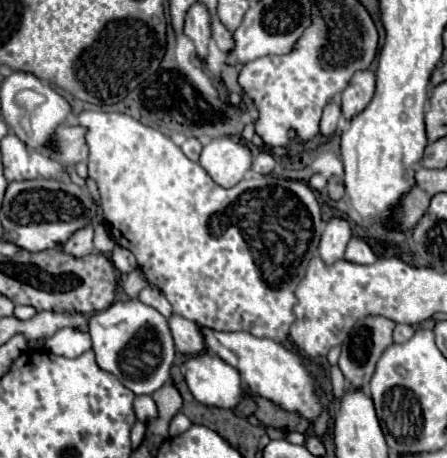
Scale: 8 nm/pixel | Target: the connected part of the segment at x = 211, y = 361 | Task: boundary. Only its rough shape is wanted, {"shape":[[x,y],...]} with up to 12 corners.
{"shape":[[203,352],[185,364],[201,404],[235,410],[239,370]]}

